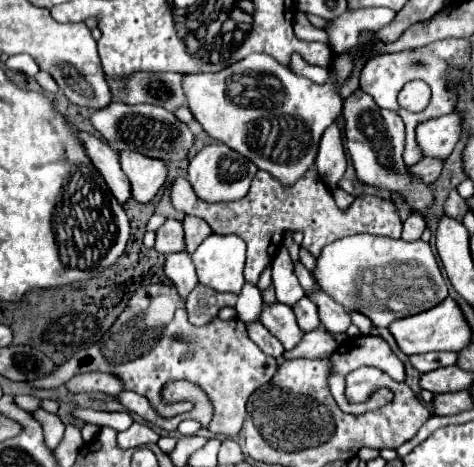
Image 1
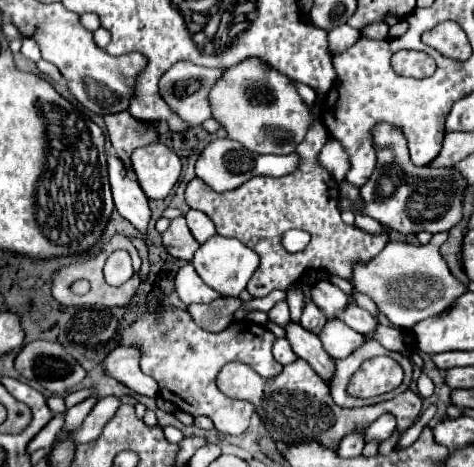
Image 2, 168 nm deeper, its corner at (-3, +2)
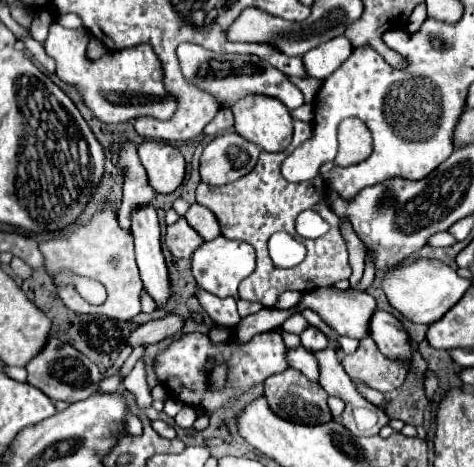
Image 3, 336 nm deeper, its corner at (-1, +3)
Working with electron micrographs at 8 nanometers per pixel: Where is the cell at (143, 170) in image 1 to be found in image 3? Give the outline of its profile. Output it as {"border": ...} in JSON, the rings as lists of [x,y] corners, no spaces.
{"border":[[[145,140],[137,146],[139,160],[147,170],[149,186],[157,194],[171,194],[185,178],[183,154],[165,140]]]}

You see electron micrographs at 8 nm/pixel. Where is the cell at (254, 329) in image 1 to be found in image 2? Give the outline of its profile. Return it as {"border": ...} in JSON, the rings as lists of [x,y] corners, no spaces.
{"border":[[[277,339],[277,341],[275,341],[275,345],[273,345],[273,355],[275,355],[275,359],[277,359],[279,363],[283,363],[283,365],[293,363],[293,361],[297,359],[297,355],[293,353],[293,349],[291,349],[291,345],[289,345],[287,339]]]}

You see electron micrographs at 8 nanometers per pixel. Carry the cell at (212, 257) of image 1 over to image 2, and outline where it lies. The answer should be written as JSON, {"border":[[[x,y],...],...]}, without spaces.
{"border":[[[215,235],[209,241],[205,241],[197,251],[195,257],[191,259],[195,271],[199,277],[217,293],[223,293],[225,297],[237,297],[245,287],[255,269],[259,267],[259,255],[243,245],[239,239],[229,239],[223,235]]]}

